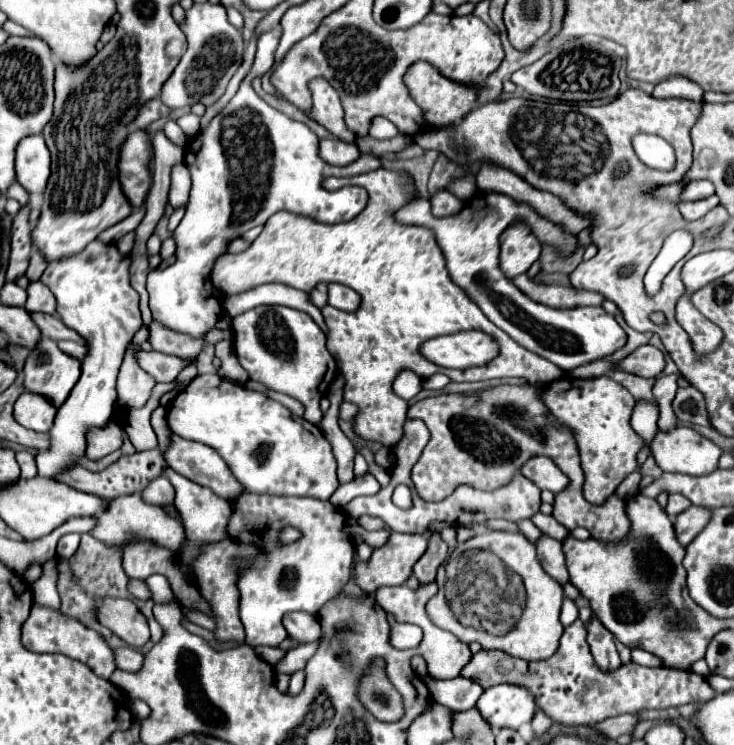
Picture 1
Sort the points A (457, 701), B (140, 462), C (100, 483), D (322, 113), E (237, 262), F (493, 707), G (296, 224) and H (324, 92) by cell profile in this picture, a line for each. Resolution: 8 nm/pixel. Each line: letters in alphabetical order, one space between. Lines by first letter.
A
B C
D H
E G
F

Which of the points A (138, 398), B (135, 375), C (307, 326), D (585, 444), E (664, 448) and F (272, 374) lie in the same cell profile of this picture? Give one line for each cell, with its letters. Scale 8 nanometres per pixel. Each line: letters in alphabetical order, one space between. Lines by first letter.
A B
C F
D
E

